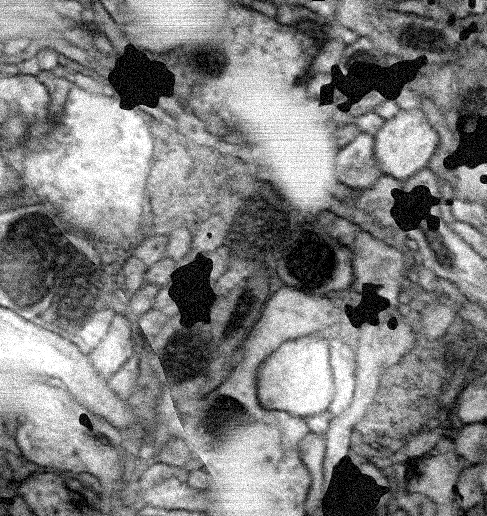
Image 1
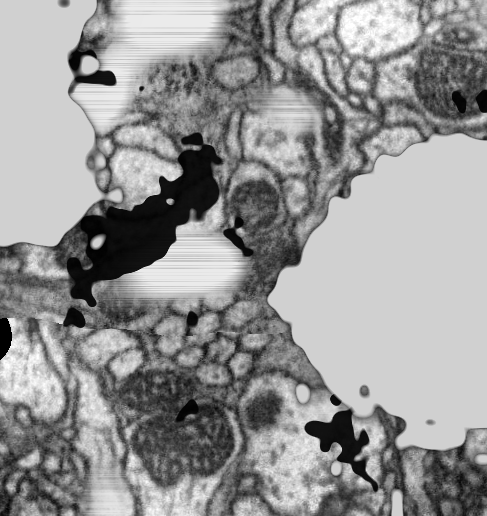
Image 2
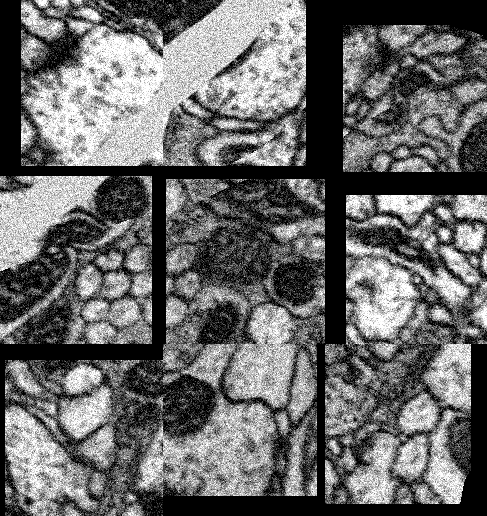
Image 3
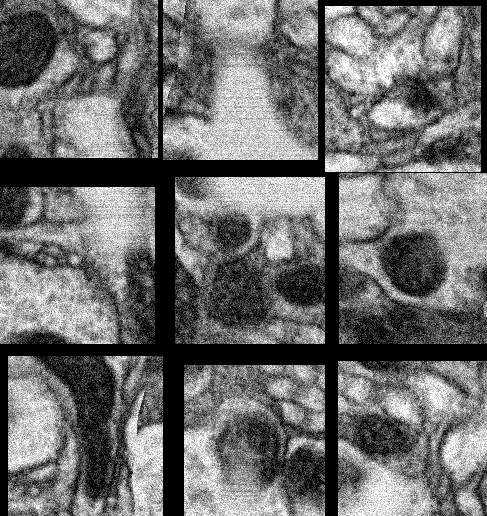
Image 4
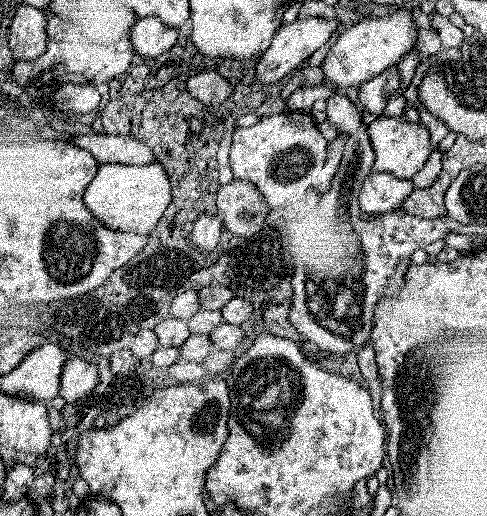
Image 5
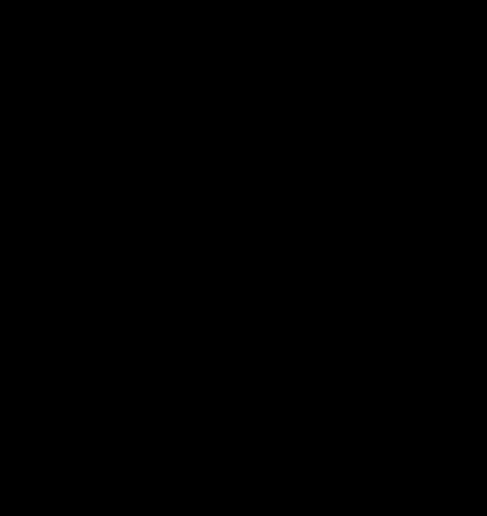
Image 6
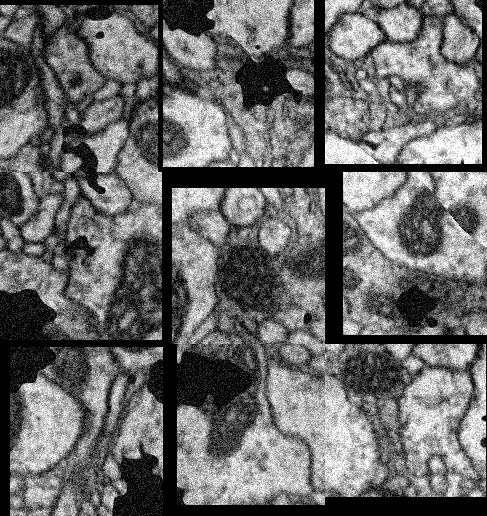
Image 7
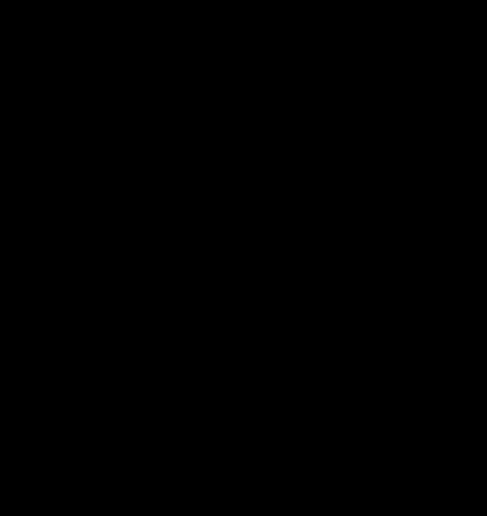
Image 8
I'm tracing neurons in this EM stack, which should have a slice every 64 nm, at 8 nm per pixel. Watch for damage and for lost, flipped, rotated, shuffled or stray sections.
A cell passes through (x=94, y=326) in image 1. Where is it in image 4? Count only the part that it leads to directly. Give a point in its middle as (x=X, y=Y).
(x=398, y=404)

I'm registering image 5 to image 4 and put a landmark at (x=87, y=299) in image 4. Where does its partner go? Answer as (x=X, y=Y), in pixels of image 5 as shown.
(x=404, y=297)

